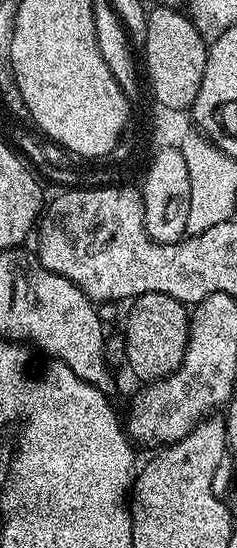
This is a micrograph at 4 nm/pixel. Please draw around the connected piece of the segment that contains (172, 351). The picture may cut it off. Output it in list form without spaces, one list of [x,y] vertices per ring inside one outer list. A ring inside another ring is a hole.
[[[154,292],[136,297],[128,308],[129,317],[125,320],[125,356],[129,359],[129,368],[141,382],[162,380],[175,372],[185,357],[189,345],[190,309],[167,294]]]

